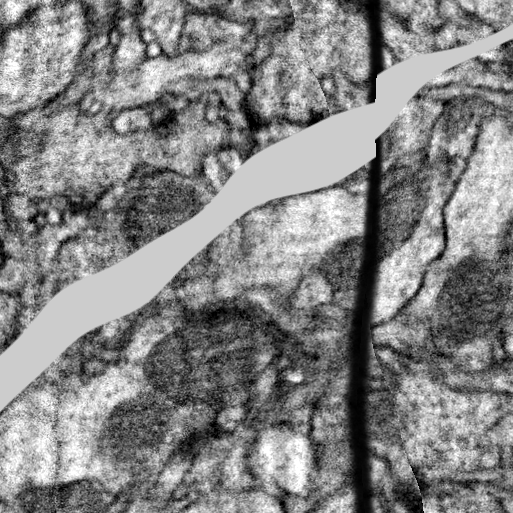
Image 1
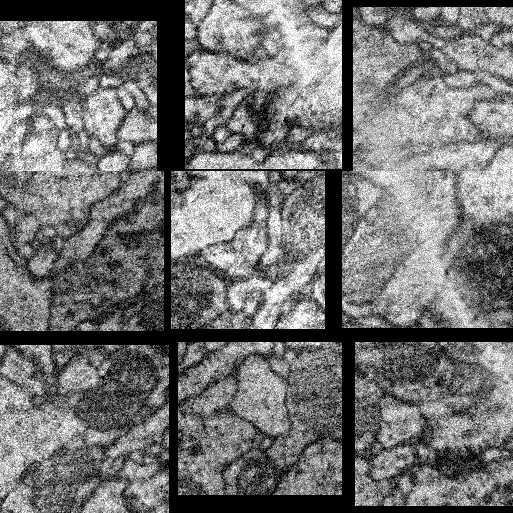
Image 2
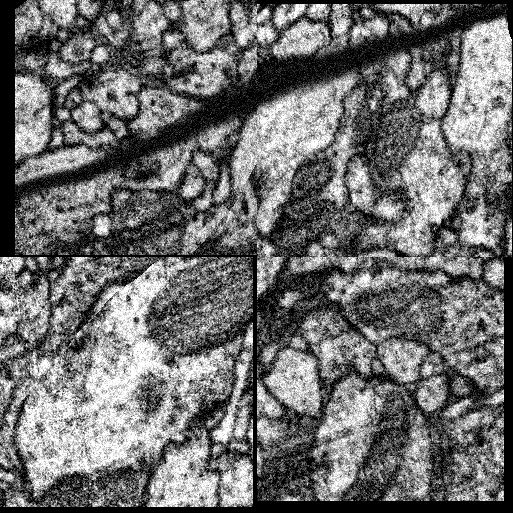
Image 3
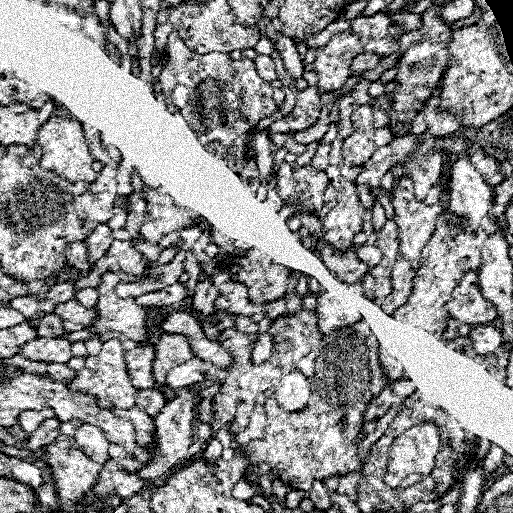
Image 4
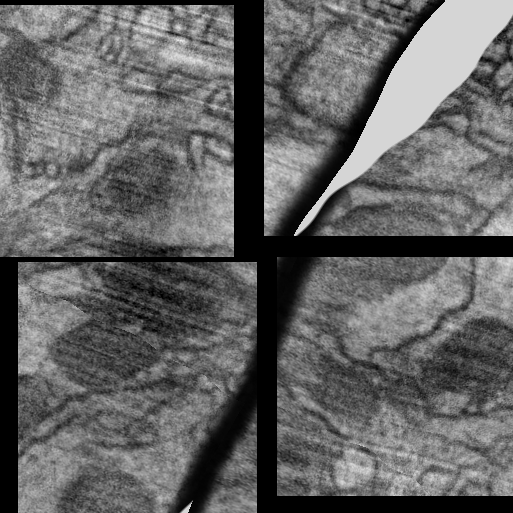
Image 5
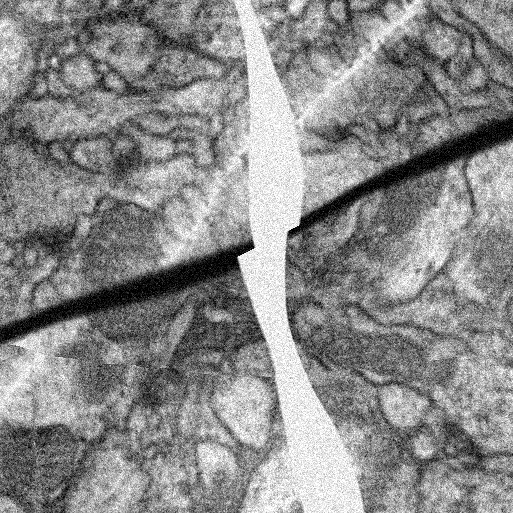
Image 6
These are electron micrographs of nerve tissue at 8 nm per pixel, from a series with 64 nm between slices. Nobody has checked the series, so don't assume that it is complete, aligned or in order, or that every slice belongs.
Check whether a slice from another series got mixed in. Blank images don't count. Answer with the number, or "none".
4

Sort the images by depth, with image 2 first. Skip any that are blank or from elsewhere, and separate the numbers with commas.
2, 5, 1, 6, 3

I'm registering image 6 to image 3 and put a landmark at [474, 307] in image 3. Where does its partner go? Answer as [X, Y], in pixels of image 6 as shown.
[485, 370]

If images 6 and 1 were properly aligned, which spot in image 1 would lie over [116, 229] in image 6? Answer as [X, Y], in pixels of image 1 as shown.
[154, 194]

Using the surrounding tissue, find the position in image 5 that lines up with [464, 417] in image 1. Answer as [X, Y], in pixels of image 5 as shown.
[416, 452]

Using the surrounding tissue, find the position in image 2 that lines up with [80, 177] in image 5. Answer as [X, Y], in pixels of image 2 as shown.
[78, 241]

